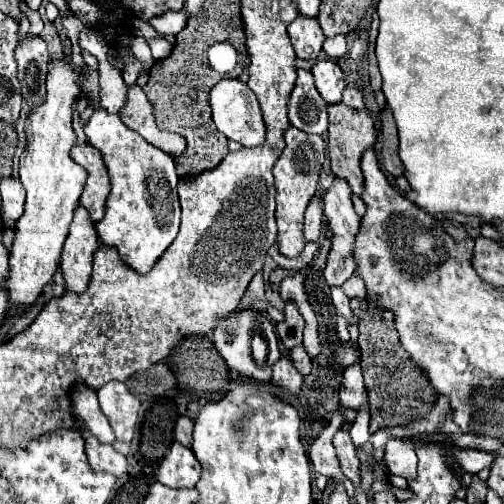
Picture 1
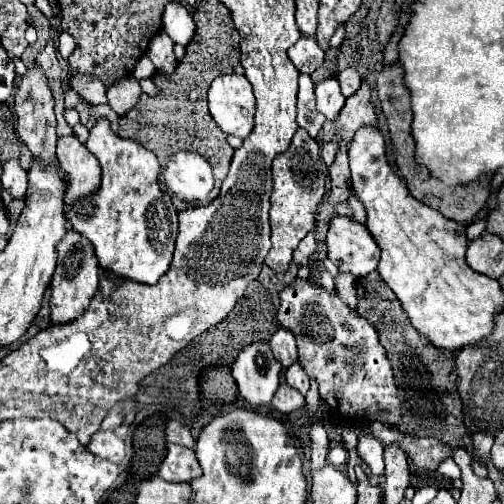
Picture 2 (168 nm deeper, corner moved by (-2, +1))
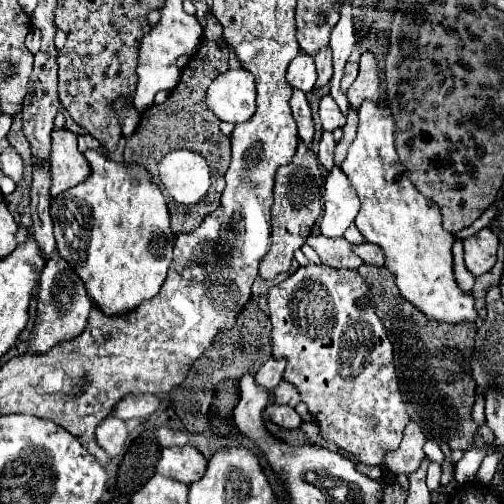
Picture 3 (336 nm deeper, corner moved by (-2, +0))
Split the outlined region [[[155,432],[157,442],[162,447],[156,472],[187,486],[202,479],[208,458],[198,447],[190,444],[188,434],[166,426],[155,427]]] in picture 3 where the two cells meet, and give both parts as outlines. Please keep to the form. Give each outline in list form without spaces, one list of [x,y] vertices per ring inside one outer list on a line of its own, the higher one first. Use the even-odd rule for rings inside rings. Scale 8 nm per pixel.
[[[166,426],[155,427],[157,442],[162,448],[184,446],[190,444],[188,434]]]
[[[193,444],[165,447],[161,450],[155,469],[163,477],[189,486],[205,475],[207,460],[208,458]]]

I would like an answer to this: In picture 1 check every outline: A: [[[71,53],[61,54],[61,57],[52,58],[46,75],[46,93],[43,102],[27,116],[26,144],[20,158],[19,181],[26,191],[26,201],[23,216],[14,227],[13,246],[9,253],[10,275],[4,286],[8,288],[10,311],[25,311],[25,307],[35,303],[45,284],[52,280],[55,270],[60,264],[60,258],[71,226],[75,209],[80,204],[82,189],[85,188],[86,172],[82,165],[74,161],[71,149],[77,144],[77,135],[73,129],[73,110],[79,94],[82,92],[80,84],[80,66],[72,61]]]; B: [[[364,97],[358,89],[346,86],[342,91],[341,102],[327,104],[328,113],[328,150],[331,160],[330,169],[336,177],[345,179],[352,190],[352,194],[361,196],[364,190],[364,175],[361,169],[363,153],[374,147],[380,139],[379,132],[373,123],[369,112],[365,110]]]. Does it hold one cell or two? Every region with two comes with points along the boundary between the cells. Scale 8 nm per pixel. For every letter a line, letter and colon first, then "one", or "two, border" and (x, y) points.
A: one
B: two, border (341, 102), (353, 108), (364, 110)

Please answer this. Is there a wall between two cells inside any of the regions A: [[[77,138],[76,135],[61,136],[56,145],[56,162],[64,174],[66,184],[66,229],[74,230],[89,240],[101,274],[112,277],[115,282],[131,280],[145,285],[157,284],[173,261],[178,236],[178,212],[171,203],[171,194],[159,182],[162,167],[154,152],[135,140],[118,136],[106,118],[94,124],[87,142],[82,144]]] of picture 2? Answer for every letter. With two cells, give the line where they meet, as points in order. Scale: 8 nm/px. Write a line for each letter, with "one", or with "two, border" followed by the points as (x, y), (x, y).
A: two, border (84, 143), (99, 164), (100, 182), (94, 191), (82, 195), (71, 204), (64, 203)

